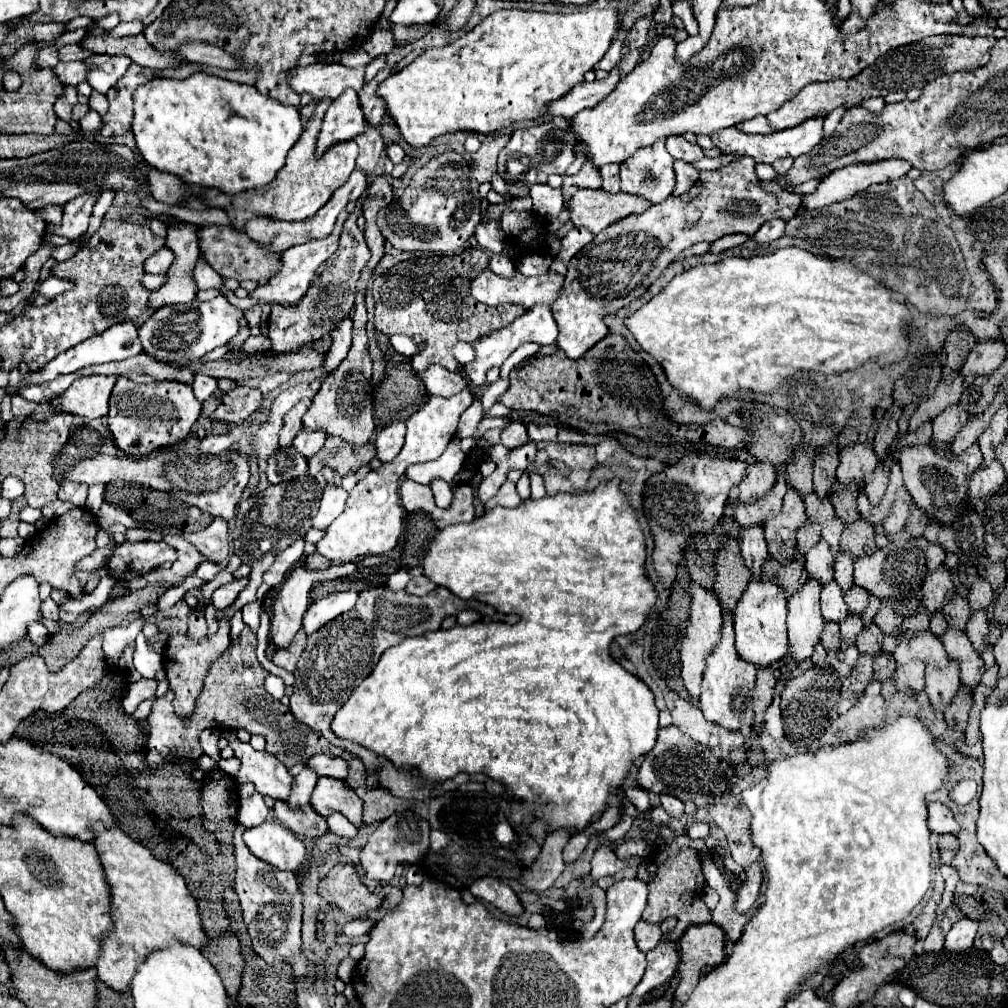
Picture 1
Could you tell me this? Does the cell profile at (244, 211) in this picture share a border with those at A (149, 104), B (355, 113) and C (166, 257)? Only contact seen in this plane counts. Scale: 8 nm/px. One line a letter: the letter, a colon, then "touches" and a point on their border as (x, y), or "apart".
A: touches (263, 185)
B: touches (319, 133)
C: apart

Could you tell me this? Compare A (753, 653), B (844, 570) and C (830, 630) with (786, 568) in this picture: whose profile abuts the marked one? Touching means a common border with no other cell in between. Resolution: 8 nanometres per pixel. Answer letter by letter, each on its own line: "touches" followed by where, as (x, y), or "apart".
A: touches (777, 582)
B: apart
C: apart

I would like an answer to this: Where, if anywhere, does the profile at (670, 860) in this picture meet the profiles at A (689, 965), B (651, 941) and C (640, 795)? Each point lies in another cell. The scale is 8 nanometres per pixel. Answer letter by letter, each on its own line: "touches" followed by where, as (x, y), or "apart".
A: touches (690, 926)
B: touches (649, 922)
C: apart

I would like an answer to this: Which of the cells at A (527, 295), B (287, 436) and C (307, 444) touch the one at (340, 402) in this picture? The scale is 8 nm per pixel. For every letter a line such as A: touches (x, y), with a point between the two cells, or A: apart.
A: apart
B: touches (302, 417)
C: touches (316, 429)

